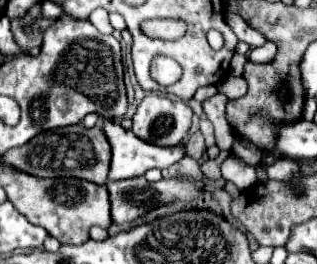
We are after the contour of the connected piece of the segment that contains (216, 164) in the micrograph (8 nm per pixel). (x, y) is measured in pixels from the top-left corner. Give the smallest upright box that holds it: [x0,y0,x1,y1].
[202,151,230,179]

